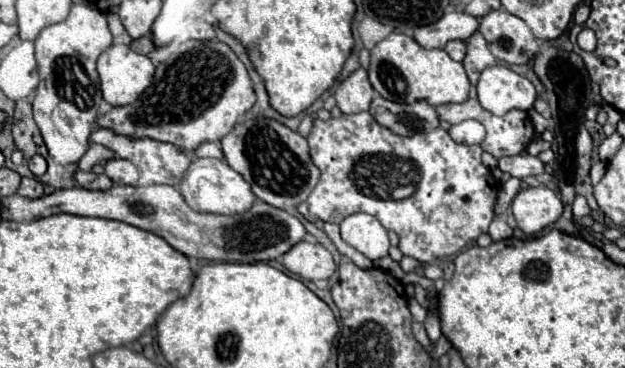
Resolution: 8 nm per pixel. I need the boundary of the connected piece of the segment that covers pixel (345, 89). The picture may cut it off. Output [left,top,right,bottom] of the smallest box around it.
[335,69,375,113]

